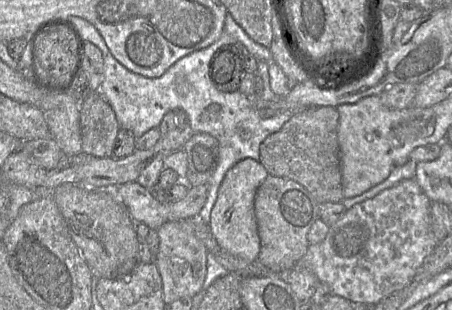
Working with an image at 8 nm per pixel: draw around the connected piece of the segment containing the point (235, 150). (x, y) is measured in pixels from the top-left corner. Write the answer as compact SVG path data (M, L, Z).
M77 16L68 17L67 20L78 31L79 35L85 42L94 44L102 53L104 63L104 80L100 84L99 91L94 93L101 94L101 96L111 106L120 128L130 131L137 139L150 129L158 128L161 120L168 111L181 109L187 114L188 125L194 133L208 133L217 139L219 143L219 161L208 182L208 193L206 201L198 214L199 218L201 218L204 223L209 225L211 210L216 202L219 187L226 175L226 172L235 163L242 159L251 158L259 161L260 145L263 140L270 134L278 132L282 126L294 116L292 115L292 112L283 112L269 118L262 118L251 104L251 101L278 101L278 96L285 96L290 92L289 79L283 73L279 65L277 65L275 62L272 62L269 65L270 81L263 80L263 92L261 96L254 96L254 93L252 96L246 96L239 91L222 92L218 90L211 81L209 75L209 64L212 56L215 55L219 48L226 44L236 44L238 42L234 37L227 33L222 33L220 38L208 47L194 51L180 58L160 77L148 78L140 74L133 73L121 65L111 54L101 34L90 22Z

